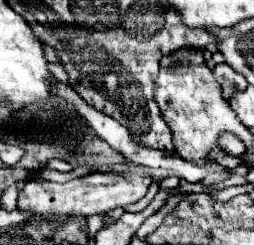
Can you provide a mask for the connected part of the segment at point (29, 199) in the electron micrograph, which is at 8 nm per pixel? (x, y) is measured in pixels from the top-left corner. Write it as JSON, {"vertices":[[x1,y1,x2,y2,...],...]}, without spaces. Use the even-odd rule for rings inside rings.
{"vertices":[[139,166,135,169,107,169,97,170,97,173,71,179,67,183,37,183,31,179,25,189,19,193,17,207,21,211,31,211,35,215,99,215,107,213,115,207,125,207,129,203,137,203,145,197,151,181,153,181,154,170,149,167]]}

